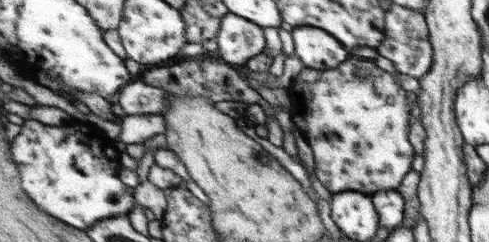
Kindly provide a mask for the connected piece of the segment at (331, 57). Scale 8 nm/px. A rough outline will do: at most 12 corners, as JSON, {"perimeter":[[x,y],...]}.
{"perimeter":[[294,27],[304,67],[339,67],[351,51],[326,29]]}

